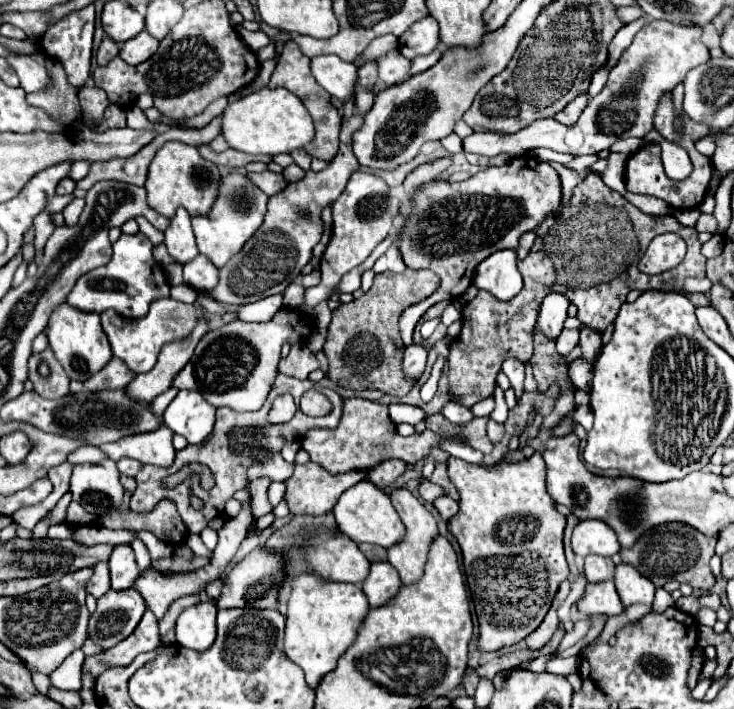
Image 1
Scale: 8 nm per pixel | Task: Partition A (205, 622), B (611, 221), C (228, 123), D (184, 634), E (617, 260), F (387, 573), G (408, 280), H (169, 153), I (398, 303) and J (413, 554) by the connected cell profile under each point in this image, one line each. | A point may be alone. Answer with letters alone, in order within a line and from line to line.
A D
B E
C
F
G I
H
J

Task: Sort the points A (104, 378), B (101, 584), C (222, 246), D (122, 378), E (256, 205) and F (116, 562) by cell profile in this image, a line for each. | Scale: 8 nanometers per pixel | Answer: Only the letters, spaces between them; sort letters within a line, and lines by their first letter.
A D
B
C E
F

